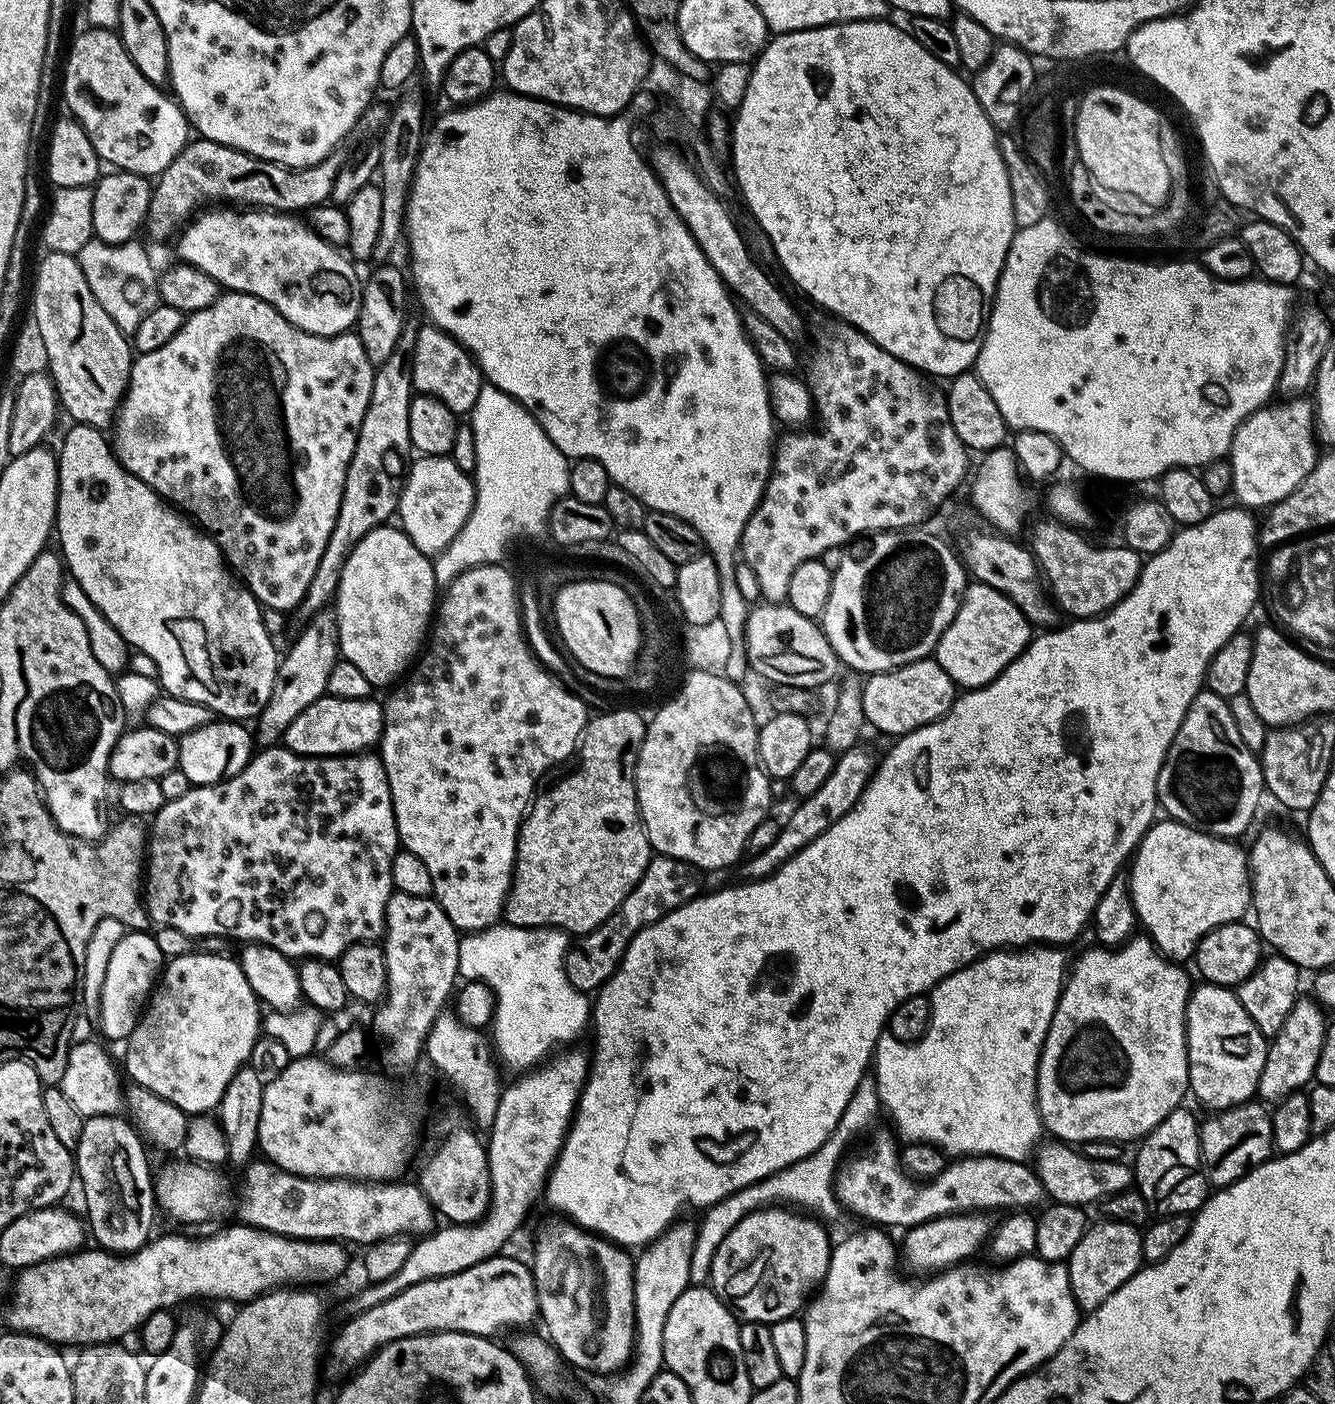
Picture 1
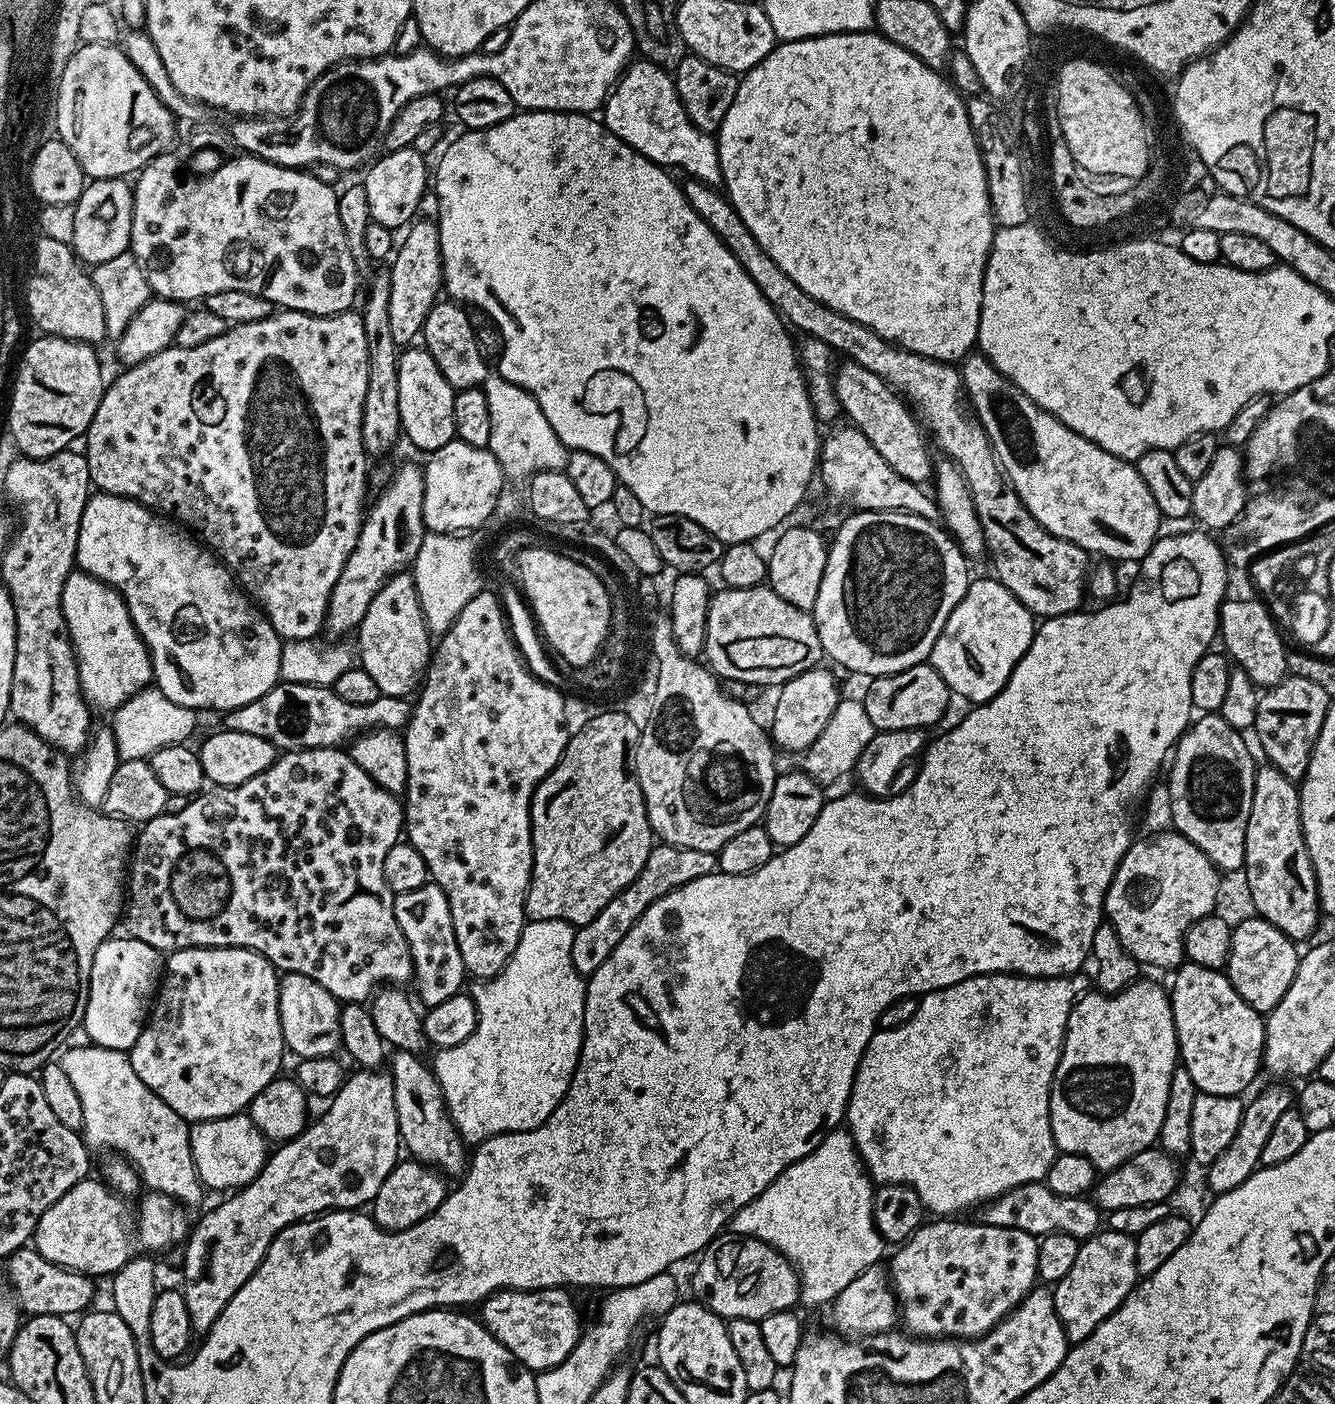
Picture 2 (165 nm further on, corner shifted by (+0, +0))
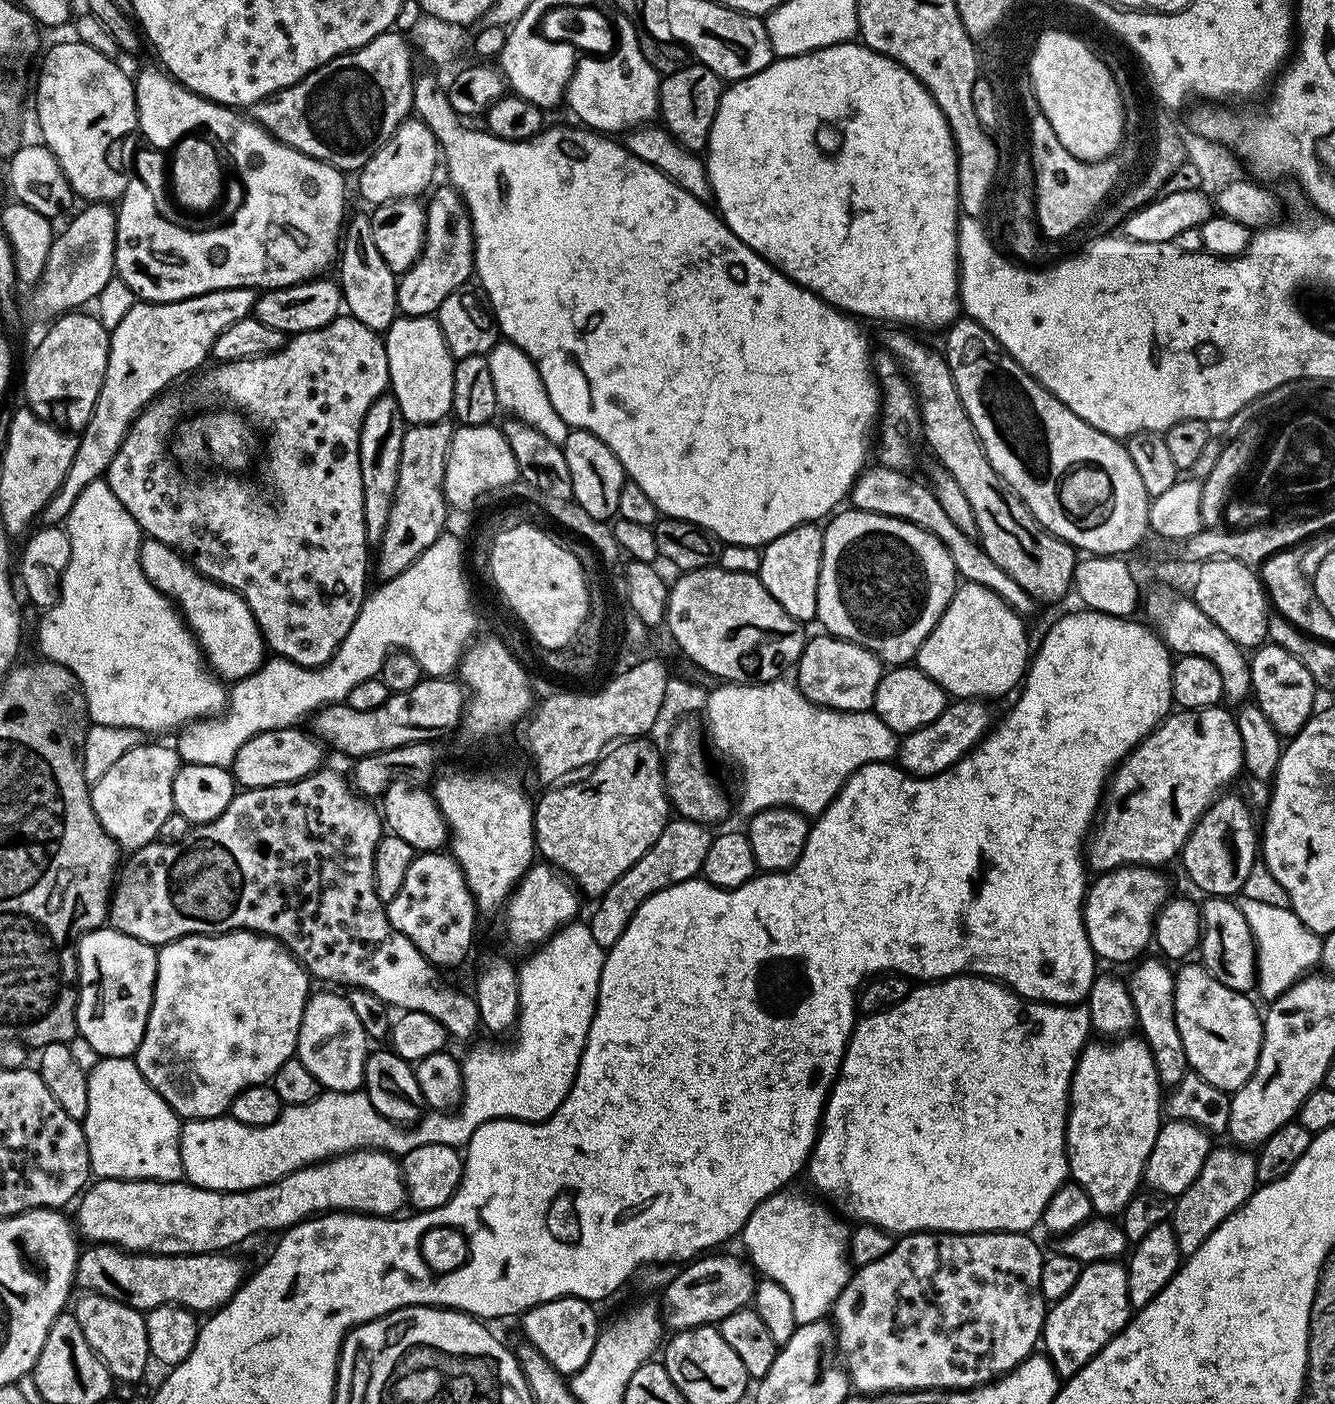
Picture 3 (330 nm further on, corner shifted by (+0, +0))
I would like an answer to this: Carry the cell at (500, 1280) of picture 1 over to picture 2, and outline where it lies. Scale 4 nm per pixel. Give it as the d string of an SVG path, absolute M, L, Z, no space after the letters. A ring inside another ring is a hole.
M501 1288L479 1305L478 1319L517 1362L539 1374L562 1363L580 1341L582 1323L568 1292L564 1288Z

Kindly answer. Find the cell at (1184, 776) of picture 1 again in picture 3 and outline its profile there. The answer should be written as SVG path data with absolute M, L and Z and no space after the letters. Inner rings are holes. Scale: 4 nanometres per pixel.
M1221 794L1215 802L1207 808L1200 816L1200 820L1184 843L1182 861L1184 860L1184 872L1188 880L1200 892L1205 892L1205 897L1223 896L1225 898L1235 897L1245 891L1244 883L1252 876L1252 867L1258 864L1258 828L1252 825L1252 816L1248 808L1236 796Z

